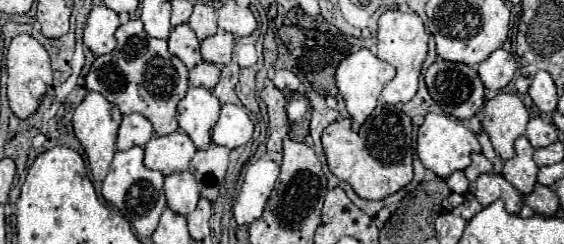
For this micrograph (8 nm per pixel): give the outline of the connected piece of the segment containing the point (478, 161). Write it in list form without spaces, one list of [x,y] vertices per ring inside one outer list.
[[[474,153],[470,167],[464,169],[464,175],[468,177],[468,181],[476,181],[478,175],[490,173],[490,171],[492,171],[492,163],[490,163],[482,153]]]

